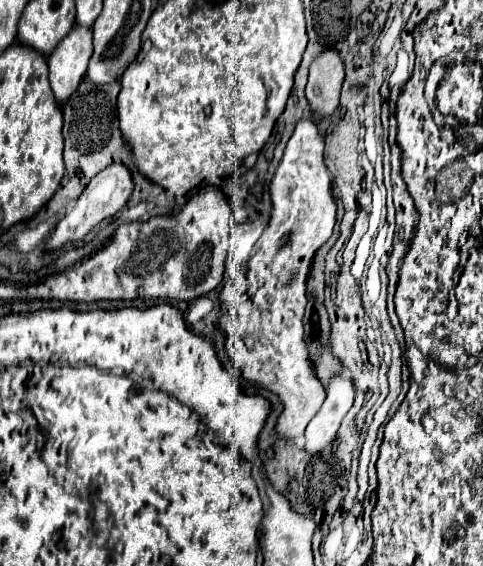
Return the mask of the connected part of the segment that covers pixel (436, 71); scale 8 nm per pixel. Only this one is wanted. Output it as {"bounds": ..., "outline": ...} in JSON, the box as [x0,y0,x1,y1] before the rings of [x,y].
{"bounds":[425,57,455,116],"outline":[[[453,57],[451,61],[437,60],[432,65],[431,72],[427,79],[427,85],[425,85],[425,97],[430,105],[430,108],[434,116],[438,115],[438,109],[436,109],[436,103],[434,102],[436,87],[441,81],[442,77],[444,77],[444,75],[446,75],[447,73],[447,71],[445,70],[445,66],[449,63],[454,62],[455,61]]]}

